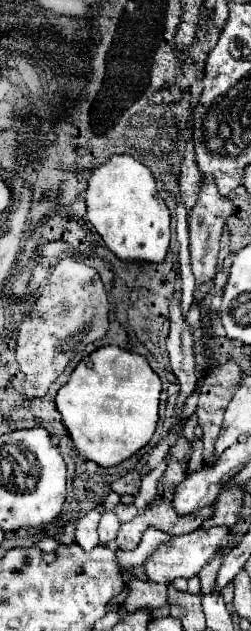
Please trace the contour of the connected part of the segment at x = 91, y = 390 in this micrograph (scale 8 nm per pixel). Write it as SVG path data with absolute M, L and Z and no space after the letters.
M101 346L77 364L69 382L57 392L55 404L75 448L87 460L109 468L127 460L151 440L159 418L159 396L161 380L143 356L119 346Z

